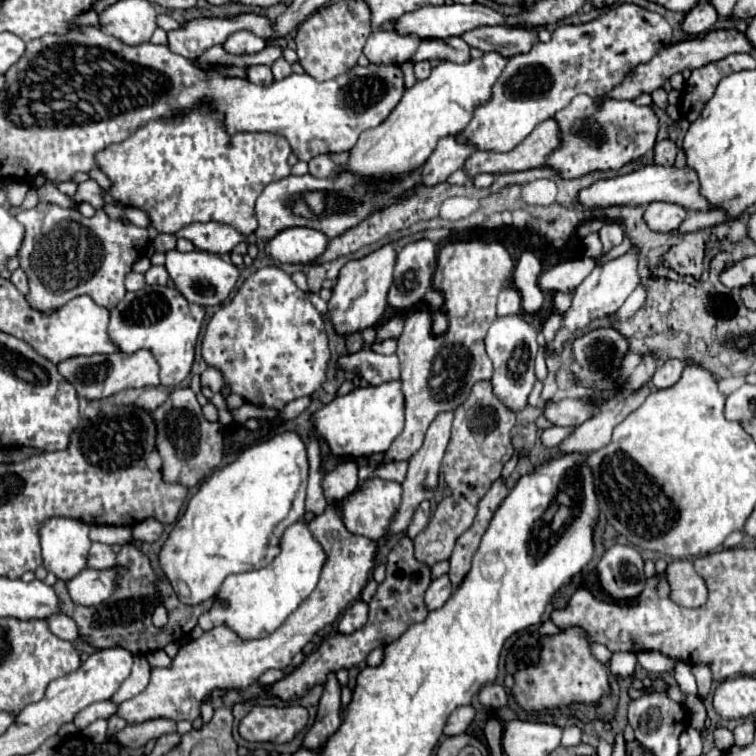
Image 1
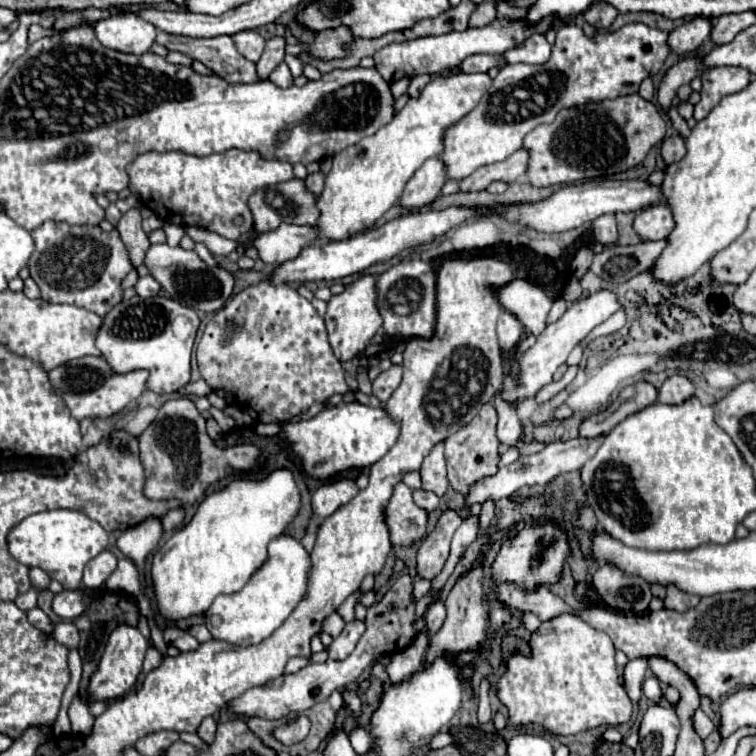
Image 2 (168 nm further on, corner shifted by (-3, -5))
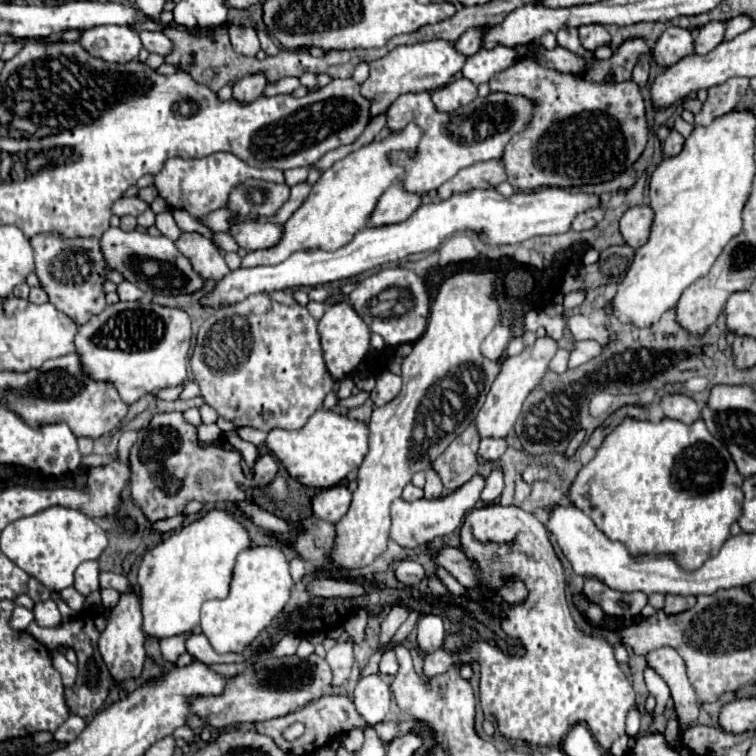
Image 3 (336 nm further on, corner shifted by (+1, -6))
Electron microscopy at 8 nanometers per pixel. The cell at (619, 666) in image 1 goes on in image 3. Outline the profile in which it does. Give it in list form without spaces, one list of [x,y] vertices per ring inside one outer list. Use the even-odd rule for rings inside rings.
[[[634,706],[626,718],[626,734],[636,736],[638,730],[640,730],[640,712],[638,712],[638,706]]]

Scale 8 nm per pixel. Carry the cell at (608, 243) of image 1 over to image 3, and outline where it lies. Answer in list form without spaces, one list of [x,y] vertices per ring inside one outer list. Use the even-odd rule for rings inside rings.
[[[596,208],[596,210],[590,210],[590,212],[584,212],[580,216],[576,216],[574,224],[572,224],[572,230],[592,230],[592,226],[596,226],[600,220],[604,218],[604,208]]]

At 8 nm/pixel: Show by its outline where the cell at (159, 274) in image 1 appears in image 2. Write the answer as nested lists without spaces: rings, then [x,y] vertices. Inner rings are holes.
[[[146,275],[146,277],[140,277],[140,279],[136,281],[134,291],[136,291],[138,297],[154,297],[154,295],[158,295],[160,285],[156,285],[156,281],[152,281],[150,275]]]

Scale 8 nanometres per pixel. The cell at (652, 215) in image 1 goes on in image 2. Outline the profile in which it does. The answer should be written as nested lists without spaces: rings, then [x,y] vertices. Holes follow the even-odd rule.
[[[666,203],[650,205],[642,209],[634,219],[634,231],[642,241],[660,241],[666,239],[668,233],[674,229],[672,211]]]

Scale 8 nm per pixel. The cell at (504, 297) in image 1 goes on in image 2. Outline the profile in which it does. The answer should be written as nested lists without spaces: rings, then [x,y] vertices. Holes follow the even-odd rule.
[[[502,311],[500,319],[498,319],[496,333],[498,333],[500,349],[502,351],[512,351],[518,345],[520,337],[522,337],[522,325],[520,325],[520,321],[516,317],[512,317],[512,313]]]

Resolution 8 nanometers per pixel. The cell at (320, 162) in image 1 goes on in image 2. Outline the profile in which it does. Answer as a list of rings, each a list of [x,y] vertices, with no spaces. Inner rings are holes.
[[[310,173],[306,179],[306,189],[312,193],[312,195],[320,195],[322,193],[322,187],[324,187],[324,173]]]

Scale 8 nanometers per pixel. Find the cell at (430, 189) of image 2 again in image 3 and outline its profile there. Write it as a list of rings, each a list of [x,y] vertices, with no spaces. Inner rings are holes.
[[[402,180],[394,182],[378,200],[376,210],[370,216],[372,226],[384,226],[384,224],[396,224],[412,216],[412,212],[422,204],[420,194],[412,194],[404,188]]]

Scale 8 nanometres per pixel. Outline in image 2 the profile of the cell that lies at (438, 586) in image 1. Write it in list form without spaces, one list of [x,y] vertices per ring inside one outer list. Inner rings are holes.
[[[434,601],[426,613],[424,613],[424,621],[426,621],[426,627],[428,627],[428,635],[436,635],[444,623],[444,617],[446,617],[446,609],[444,609],[444,603],[442,601]]]

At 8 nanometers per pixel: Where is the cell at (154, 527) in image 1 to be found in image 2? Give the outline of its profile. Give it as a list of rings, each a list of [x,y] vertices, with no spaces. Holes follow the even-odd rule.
[[[184,507],[170,509],[170,511],[168,511],[168,513],[162,517],[164,529],[166,529],[166,531],[172,531],[174,527],[178,527],[178,525],[184,521],[184,515],[186,515],[186,509],[184,509]]]

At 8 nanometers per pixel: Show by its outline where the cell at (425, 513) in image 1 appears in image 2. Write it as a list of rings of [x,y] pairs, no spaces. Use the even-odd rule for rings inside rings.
[[[414,489],[412,493],[414,493],[414,501],[416,501],[420,507],[424,507],[424,509],[428,509],[428,511],[434,511],[434,509],[438,507],[438,497],[436,497],[432,491]]]

